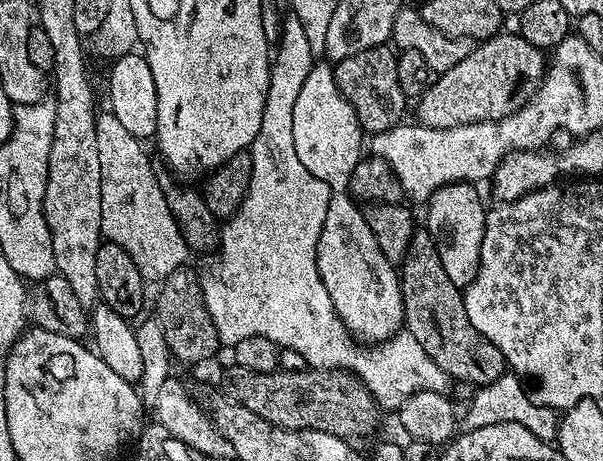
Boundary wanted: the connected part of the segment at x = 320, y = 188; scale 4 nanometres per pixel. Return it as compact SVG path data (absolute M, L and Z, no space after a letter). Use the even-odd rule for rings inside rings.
M293 17L284 18L277 46L273 51L269 93L265 97L261 129L249 148L253 161L249 189L238 211L222 224L217 248L219 279L213 280L212 283L203 283L203 300L224 348L234 348L235 343L245 341L245 337L269 337L269 341L273 341L276 347L284 352L296 351L307 362L304 364L308 368L320 371L352 371L358 379L364 381L370 380L370 375L375 375L375 383L367 383L369 393L378 401L384 412L395 413L407 398L419 390L446 392L449 380L441 365L437 365L437 361L433 361L433 357L429 357L429 353L421 349L417 337L413 337L406 329L396 332L391 339L378 344L373 350L375 355L370 351L370 346L360 345L342 323L333 301L330 300L329 292L325 289L321 273L318 272L317 245L332 189L325 181L313 177L313 173L309 173L308 169L301 165L293 145L293 105L296 104L302 82L316 62L317 56L313 49L309 49L309 40L305 37L305 28L301 26L301 21Z

